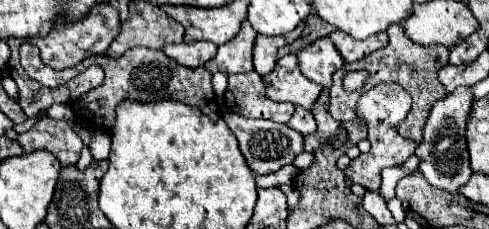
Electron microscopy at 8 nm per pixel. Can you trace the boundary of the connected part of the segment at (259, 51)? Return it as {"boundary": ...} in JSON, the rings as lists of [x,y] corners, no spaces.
{"boundary":[[[302,25],[296,27],[296,31],[290,31],[288,35],[280,35],[280,37],[258,35],[256,47],[254,47],[254,71],[258,75],[268,75],[276,65],[276,51],[282,45],[292,43],[294,39],[298,39],[300,33],[302,33]]]}

